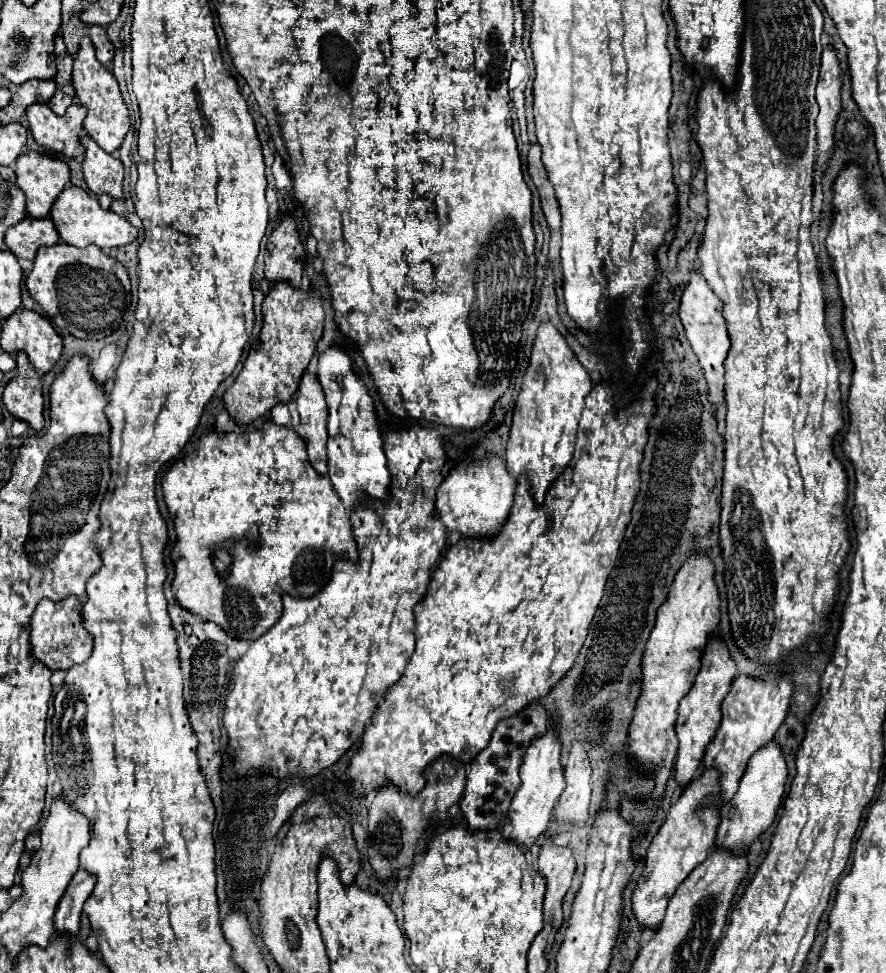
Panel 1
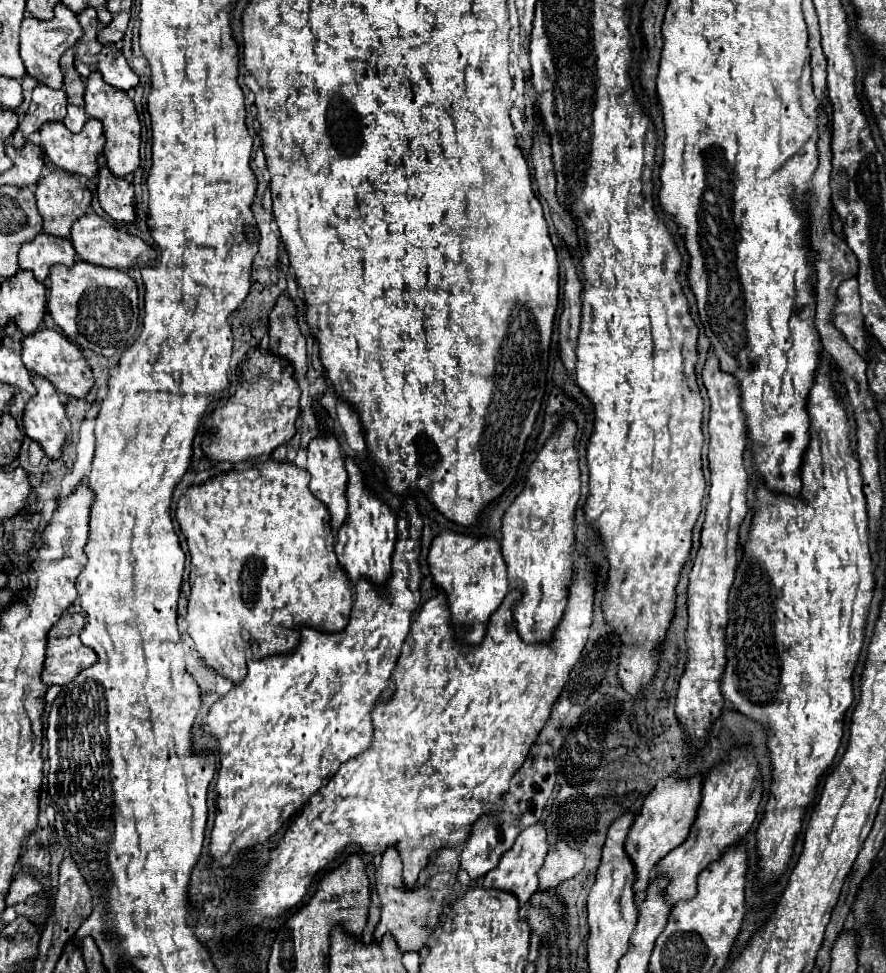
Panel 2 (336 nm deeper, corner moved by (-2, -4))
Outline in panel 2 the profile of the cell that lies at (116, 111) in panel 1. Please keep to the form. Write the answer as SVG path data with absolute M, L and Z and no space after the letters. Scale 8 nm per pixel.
M92 71L86 77L86 91L84 91L84 101L86 101L86 113L94 119L100 119L104 125L104 155L108 159L108 169L116 177L126 177L132 175L138 165L140 165L140 119L136 113L136 107L132 99L116 87L110 87L100 73Z

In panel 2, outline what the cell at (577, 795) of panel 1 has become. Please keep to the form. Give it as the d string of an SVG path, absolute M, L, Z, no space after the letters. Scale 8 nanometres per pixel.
M556 839L556 843L548 851L544 865L538 871L540 889L560 885L562 881L580 873L582 867L584 867L584 855L578 849L570 847L566 839Z

